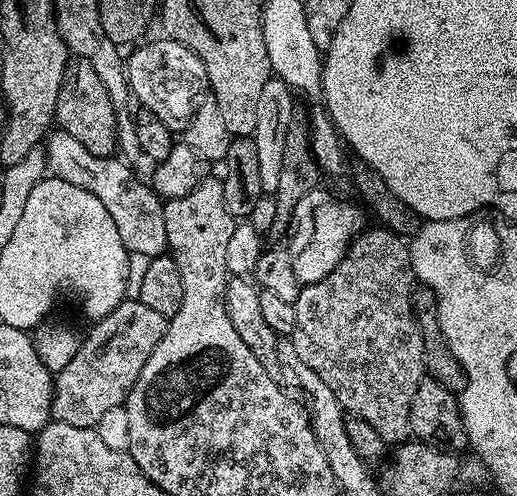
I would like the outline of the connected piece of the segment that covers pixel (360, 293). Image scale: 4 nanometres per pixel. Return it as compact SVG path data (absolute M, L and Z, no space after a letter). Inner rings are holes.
M375 227L371 232L363 230L354 237L336 270L320 278L320 282L299 287L298 297L293 302L296 326L292 339L296 354L300 354L300 359L324 378L328 390L336 394L338 401L348 406L355 417L368 422L387 445L397 446L411 435L412 394L416 394L416 386L424 379L426 351L410 301L416 277L410 265L407 241L389 228Z

